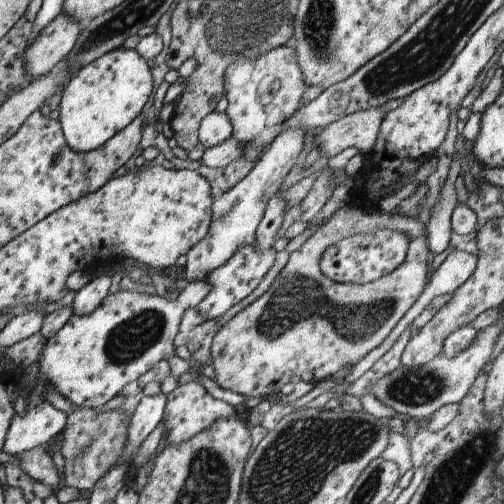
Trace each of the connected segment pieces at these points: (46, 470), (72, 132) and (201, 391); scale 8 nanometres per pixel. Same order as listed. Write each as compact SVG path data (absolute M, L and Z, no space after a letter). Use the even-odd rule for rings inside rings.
M42 447L20 453L16 457L20 459L20 468L28 476L34 478L35 481L51 487L58 484L58 471L54 465L54 461L52 461L50 454Z
M118 47L83 66L65 84L60 102L59 121L67 143L75 151L102 146L140 114L155 90L151 66L135 48Z
M196 381L178 385L172 392L167 395L166 406L162 421L166 432L166 442L168 445L177 445L203 430L210 428L218 420L228 420L238 417L236 408L228 402L216 400L206 389Z

